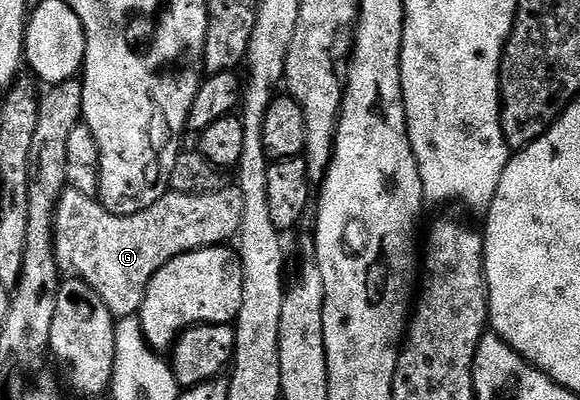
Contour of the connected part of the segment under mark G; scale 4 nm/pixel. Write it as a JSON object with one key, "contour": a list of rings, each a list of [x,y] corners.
{"contour":[[[235,184],[224,185],[222,190],[215,190],[211,194],[176,194],[174,192],[168,192],[161,196],[161,200],[157,200],[157,204],[153,204],[133,216],[117,216],[116,214],[110,214],[95,198],[81,196],[81,192],[68,188],[60,195],[59,207],[55,210],[55,259],[57,260],[60,271],[62,271],[64,275],[80,278],[85,284],[89,284],[89,288],[93,288],[97,292],[97,296],[101,296],[101,300],[105,300],[109,312],[114,314],[116,319],[130,318],[138,315],[141,304],[143,303],[143,297],[147,291],[149,280],[162,266],[169,264],[169,260],[173,260],[182,254],[188,254],[194,250],[204,250],[210,246],[222,246],[230,243],[232,239],[238,235],[240,224],[241,192],[239,191],[238,185]]]}

